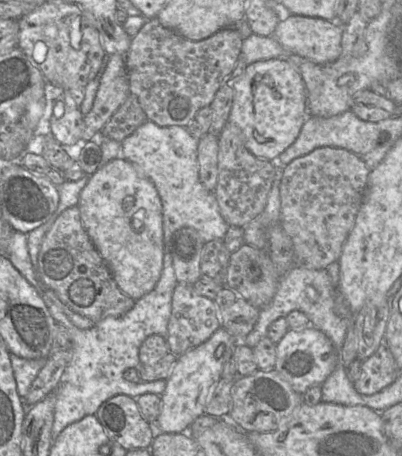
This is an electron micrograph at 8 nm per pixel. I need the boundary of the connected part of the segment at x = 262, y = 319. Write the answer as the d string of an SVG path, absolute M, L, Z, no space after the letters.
M292 266L280 276L277 291L271 302L260 309L259 318L252 331L243 339L243 342L253 348L258 342L267 337L270 324L280 317L286 317L291 311L299 310L306 314L310 323L322 331L331 341L335 351L341 352L347 327L350 321L339 317L335 312L334 287L331 284L326 269L307 269Z

